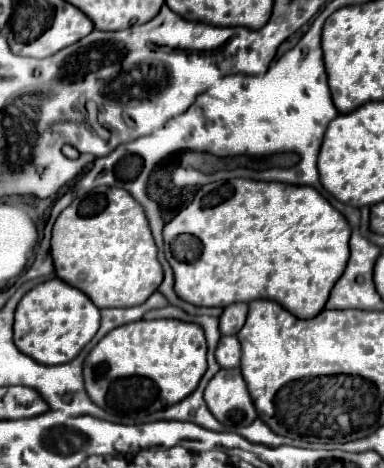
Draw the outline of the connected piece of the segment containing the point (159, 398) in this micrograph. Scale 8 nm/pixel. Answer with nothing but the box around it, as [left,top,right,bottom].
[84,319,206,423]

